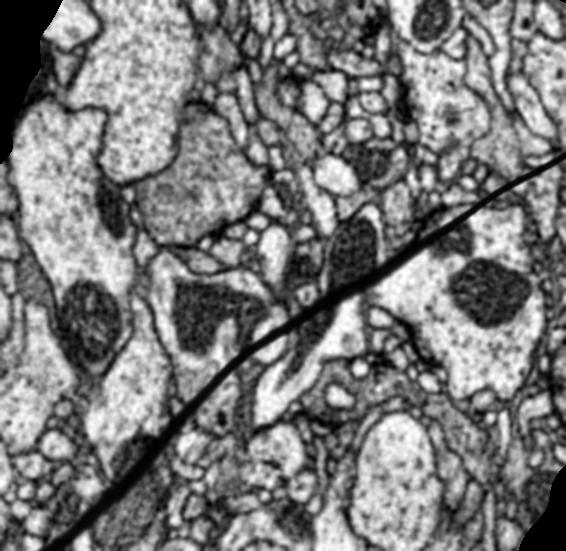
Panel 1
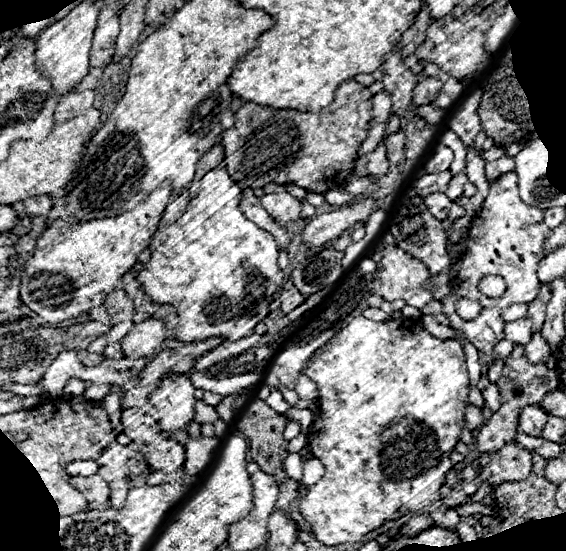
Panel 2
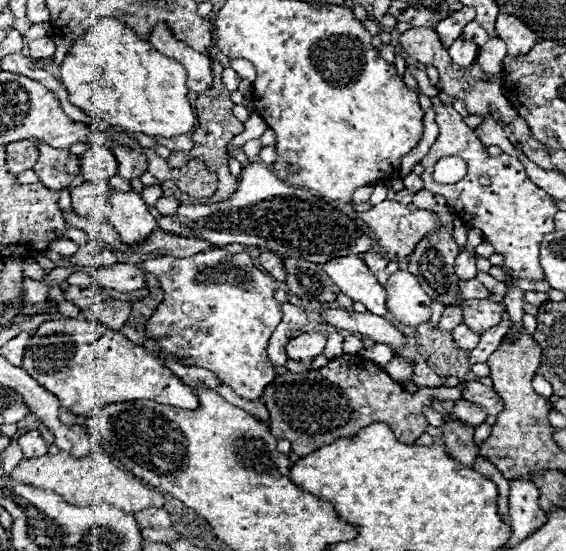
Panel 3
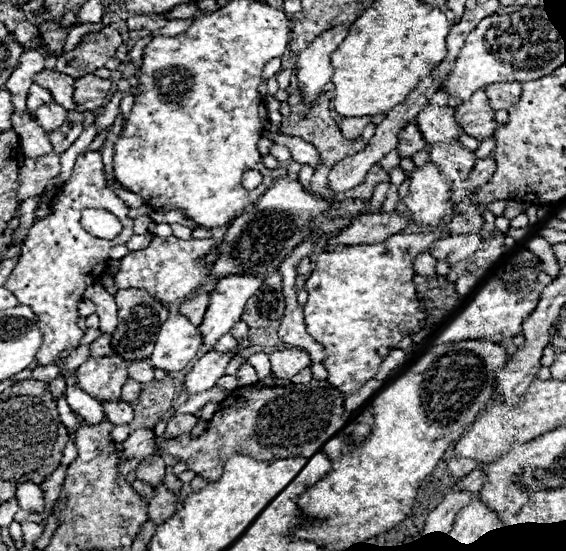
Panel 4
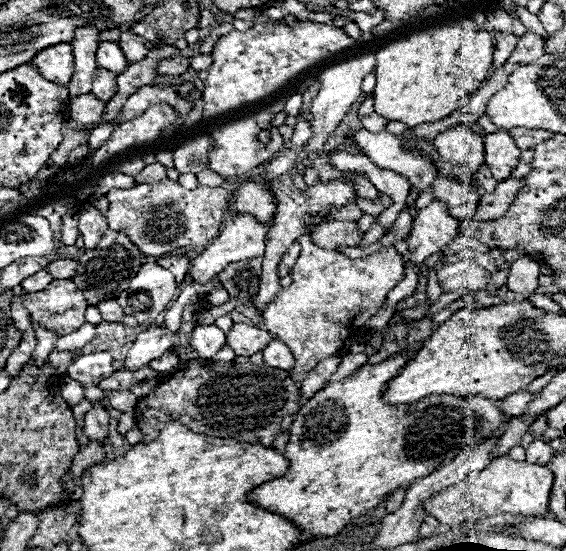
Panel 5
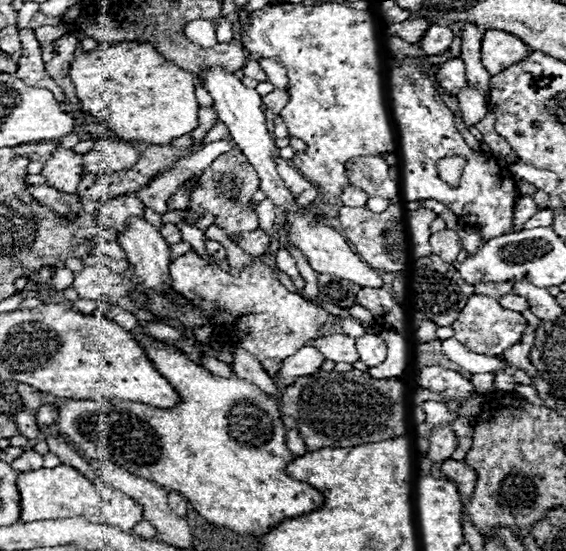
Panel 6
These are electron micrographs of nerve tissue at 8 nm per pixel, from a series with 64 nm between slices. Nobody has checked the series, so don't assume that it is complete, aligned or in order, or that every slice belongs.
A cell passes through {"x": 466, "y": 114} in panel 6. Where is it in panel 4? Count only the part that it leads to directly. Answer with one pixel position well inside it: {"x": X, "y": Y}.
{"x": 35, "y": 143}

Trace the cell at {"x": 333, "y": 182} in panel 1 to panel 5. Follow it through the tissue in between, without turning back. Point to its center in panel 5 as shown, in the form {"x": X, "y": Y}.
{"x": 154, "y": 287}

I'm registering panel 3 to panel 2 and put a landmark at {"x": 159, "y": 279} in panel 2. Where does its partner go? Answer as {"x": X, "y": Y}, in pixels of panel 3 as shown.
{"x": 161, "y": 324}

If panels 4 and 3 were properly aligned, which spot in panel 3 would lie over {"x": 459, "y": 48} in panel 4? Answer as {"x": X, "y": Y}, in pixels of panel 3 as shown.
{"x": 54, "y": 98}

